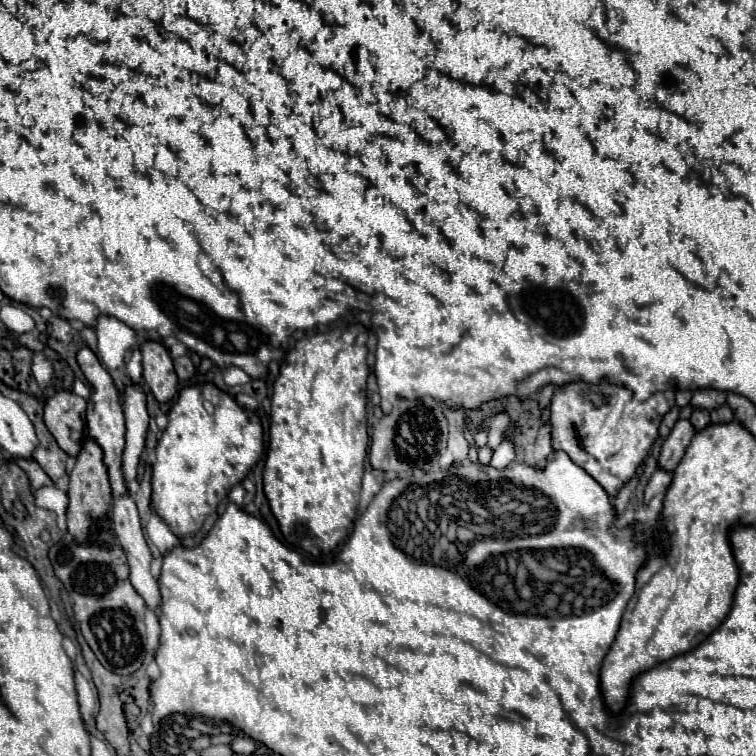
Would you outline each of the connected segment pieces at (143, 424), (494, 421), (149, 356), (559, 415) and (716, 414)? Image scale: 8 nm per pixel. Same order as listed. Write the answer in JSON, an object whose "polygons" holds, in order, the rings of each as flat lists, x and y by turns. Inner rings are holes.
{"polygons":[[[133,384,127,386,123,412,125,412,125,426,127,426,127,434,125,434,127,444,123,452,123,474,125,474,125,482,129,484,137,476,137,464,145,448,145,434,149,426,145,392,139,386,133,386]],[[499,413,487,420,488,441,487,445,494,451,501,443,504,433,509,426,509,417,505,413]],[[145,342,141,348,143,354,143,380,151,388,157,402,169,402,177,394,177,374,169,352,159,342]],[[585,382,559,386,551,400,553,450,567,452,577,466,605,488,609,498,615,498,617,492,635,476,637,466,641,466,649,456,653,442,657,440,661,418,675,406,673,396,675,394,667,390,641,404,631,404,631,392,609,382,597,386]],[[725,406,711,412,713,424,725,424,725,422,731,422,731,420,733,420,733,412,729,412,729,408,725,408]]]}

